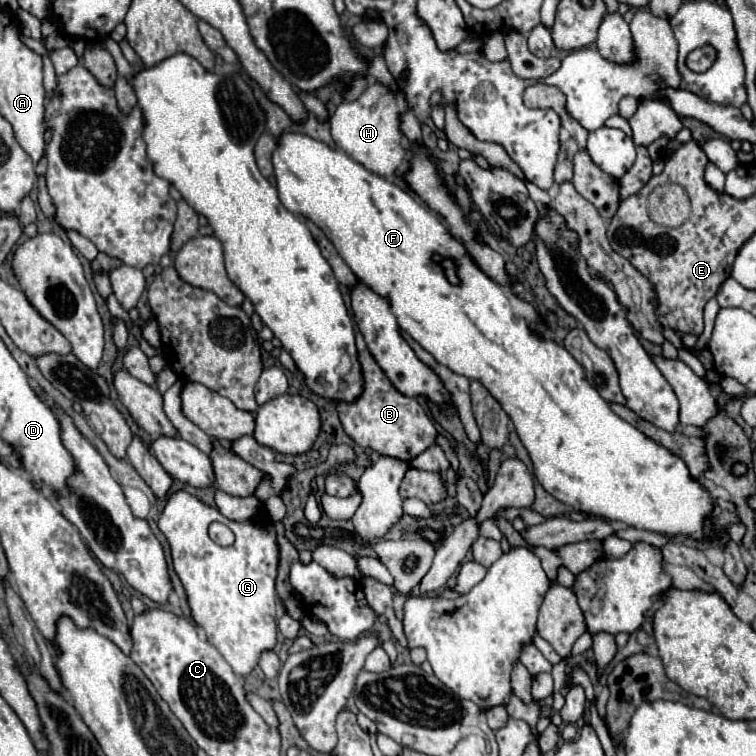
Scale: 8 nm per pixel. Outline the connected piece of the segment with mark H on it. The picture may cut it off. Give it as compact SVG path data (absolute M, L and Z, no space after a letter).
M383 84L369 86L357 100L341 102L335 114L329 118L331 136L335 144L345 150L353 160L363 164L367 170L389 178L399 164L405 160L407 148L403 148L403 134L399 130L399 114L405 110L405 98L401 92L391 94Z

